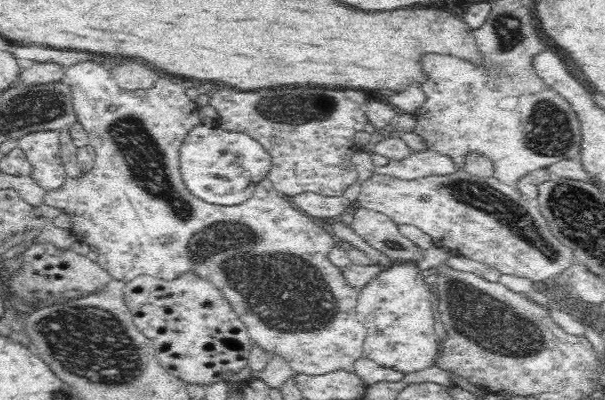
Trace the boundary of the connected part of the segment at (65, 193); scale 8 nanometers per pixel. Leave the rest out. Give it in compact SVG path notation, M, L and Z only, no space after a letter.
M81 61L75 63L71 67L64 68L66 85L71 92L71 102L76 113L76 121L81 128L87 132L89 136L89 145L95 151L95 162L91 169L83 170L79 177L70 177L68 174L64 177L60 186L54 188L42 188L42 202L44 205L61 209L69 221L71 221L70 232L75 235L78 241L91 246L93 250L98 252L98 264L110 275L110 279L119 281L130 280L133 275L147 273L147 275L155 275L155 277L173 277L177 273L181 273L179 269L187 269L191 267L197 275L213 281L215 287L219 287L234 310L240 315L242 322L246 324L248 335L252 341L257 341L261 345L267 347L262 348L270 357L271 355L281 355L287 363L292 367L292 371L296 374L322 374L335 368L343 368L354 373L353 361L363 357L363 340L365 339L366 329L359 323L355 317L355 301L357 301L357 288L351 285L345 279L342 270L331 263L329 252L337 244L335 236L331 236L331 231L327 231L327 227L323 227L323 223L315 223L316 219L303 214L289 198L282 196L271 185L268 179L257 183L254 194L245 203L234 206L220 206L207 203L202 199L196 198L186 187L183 187L178 168L178 149L183 143L184 136L190 127L202 123L199 115L200 107L186 95L183 89L183 83L179 83L179 79L155 79L155 83L151 83L151 87L135 87L131 91L127 91L117 85L108 68L91 61Z

